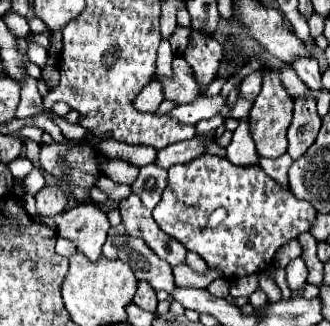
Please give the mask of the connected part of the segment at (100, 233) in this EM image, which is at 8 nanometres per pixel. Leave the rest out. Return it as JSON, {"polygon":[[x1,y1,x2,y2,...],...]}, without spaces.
{"polygon":[[83,203,79,209,71,209,55,217,33,216,33,219,55,229,57,235,71,239,77,245,77,251,81,251,89,261,97,261,101,257,101,247,111,227,105,211,93,203]]}

